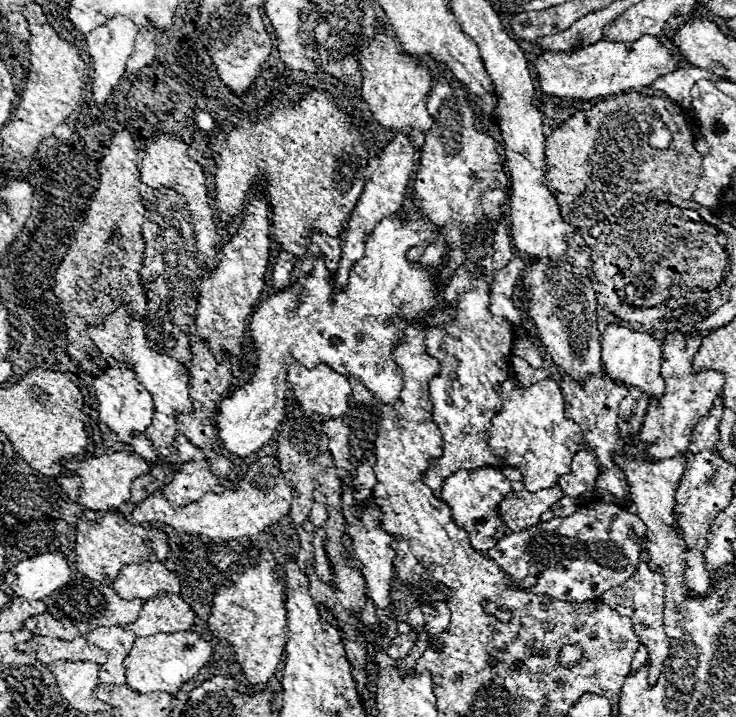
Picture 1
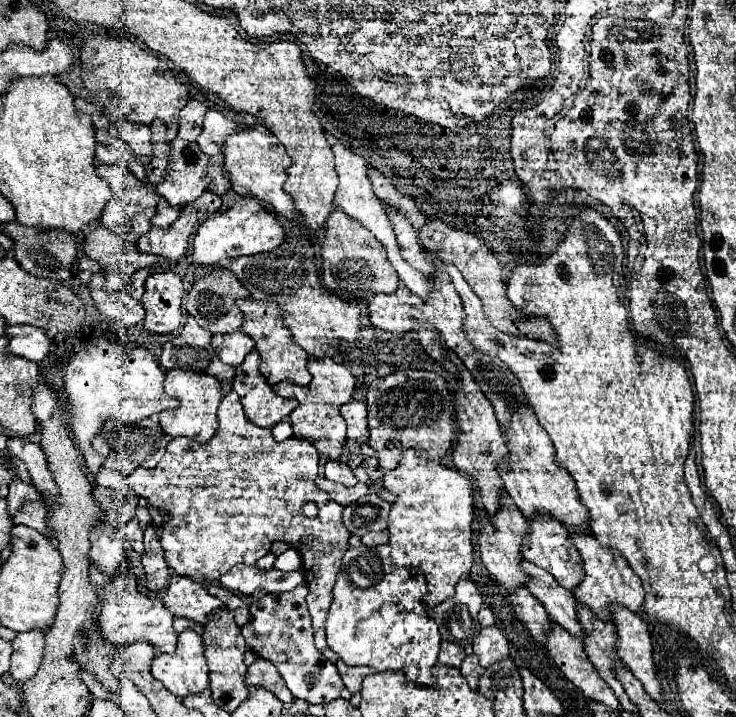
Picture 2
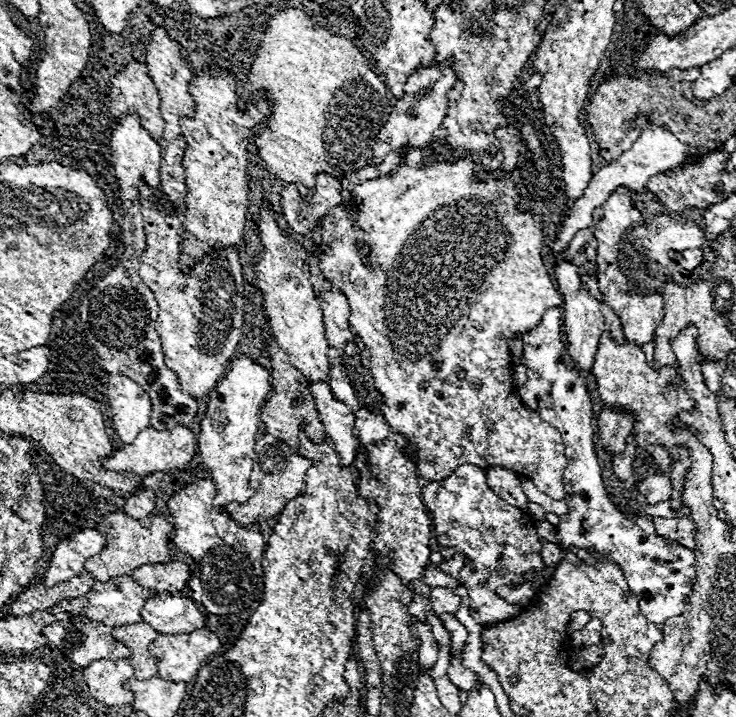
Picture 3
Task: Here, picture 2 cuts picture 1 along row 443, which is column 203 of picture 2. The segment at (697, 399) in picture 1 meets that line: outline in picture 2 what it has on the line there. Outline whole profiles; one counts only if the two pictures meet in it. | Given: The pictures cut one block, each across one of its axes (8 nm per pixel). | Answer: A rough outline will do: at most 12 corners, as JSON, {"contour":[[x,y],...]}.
{"contour":[[182,632],[152,674],[178,698],[210,680],[200,634]]}

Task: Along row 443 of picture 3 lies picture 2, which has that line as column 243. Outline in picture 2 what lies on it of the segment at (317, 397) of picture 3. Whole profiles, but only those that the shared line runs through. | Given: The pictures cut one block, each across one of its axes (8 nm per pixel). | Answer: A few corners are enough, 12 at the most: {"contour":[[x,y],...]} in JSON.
{"contour":[[242,330],[216,334],[212,346],[224,364],[238,366],[254,350]]}

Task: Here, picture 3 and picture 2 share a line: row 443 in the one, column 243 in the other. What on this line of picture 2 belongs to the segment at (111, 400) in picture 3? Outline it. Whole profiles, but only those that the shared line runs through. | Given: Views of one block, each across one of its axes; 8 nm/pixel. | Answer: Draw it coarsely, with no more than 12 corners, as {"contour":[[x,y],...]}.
{"contour":[[208,110],[202,124],[202,152],[222,154],[224,138],[244,132],[218,110]]}

